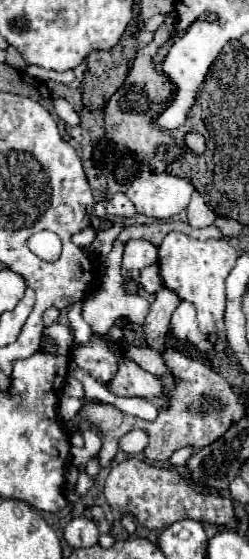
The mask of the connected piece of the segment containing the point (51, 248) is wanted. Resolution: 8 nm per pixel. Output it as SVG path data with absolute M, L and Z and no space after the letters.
M49 230L33 234L27 245L31 252L48 262L58 260L61 254L61 240L57 234L53 234Z

